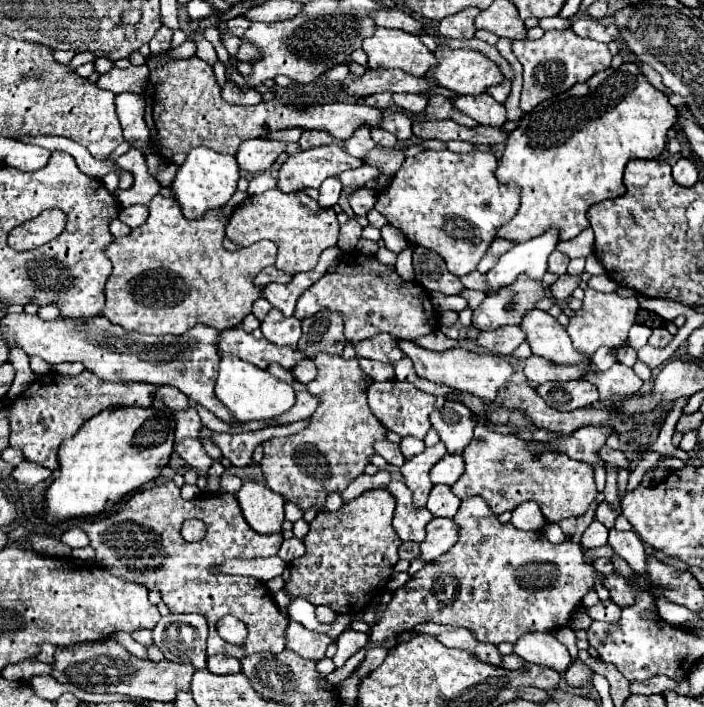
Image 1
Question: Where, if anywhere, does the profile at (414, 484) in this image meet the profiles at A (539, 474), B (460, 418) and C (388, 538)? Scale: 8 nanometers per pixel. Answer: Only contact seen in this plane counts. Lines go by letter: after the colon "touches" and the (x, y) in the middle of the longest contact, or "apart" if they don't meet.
A: apart
B: touches (444, 446)
C: apart

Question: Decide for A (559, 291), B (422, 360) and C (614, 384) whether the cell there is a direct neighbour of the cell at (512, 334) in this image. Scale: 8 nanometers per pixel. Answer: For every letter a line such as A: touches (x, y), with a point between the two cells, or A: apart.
A: apart
B: touches (498, 354)
C: apart

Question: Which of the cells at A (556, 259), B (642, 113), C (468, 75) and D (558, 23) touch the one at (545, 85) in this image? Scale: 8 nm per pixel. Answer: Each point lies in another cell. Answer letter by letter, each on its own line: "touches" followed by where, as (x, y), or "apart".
A: apart
B: touches (567, 90)
C: apart
D: touches (558, 30)

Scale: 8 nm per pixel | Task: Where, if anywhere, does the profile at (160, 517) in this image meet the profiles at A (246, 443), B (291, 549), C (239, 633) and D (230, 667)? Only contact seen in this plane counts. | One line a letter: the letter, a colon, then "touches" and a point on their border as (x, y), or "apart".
A: apart
B: touches (279, 547)
C: touches (237, 618)
D: touches (227, 654)

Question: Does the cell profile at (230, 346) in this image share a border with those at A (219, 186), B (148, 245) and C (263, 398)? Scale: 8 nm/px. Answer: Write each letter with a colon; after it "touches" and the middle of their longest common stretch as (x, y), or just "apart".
A: apart
B: touches (229, 328)
C: touches (244, 360)

